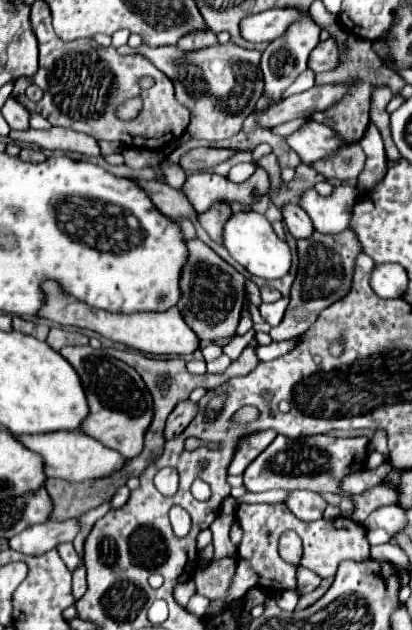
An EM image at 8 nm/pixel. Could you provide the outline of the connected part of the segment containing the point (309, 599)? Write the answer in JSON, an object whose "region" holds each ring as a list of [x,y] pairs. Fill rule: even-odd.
{"region":[[[333,578],[323,579],[321,585],[317,589],[299,598],[296,609],[303,610],[311,606],[326,593],[332,582]]]}

